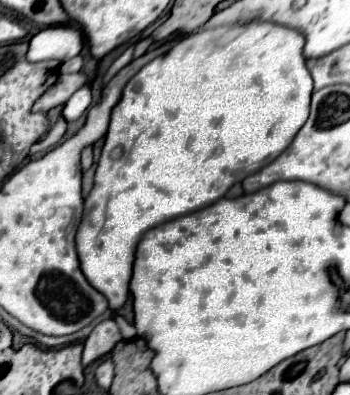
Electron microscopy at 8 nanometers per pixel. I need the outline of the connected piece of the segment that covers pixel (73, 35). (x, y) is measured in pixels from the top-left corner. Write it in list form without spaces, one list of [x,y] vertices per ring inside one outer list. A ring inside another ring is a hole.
[[[73,25],[47,27],[29,41],[29,61],[69,61],[83,49],[83,33]]]

